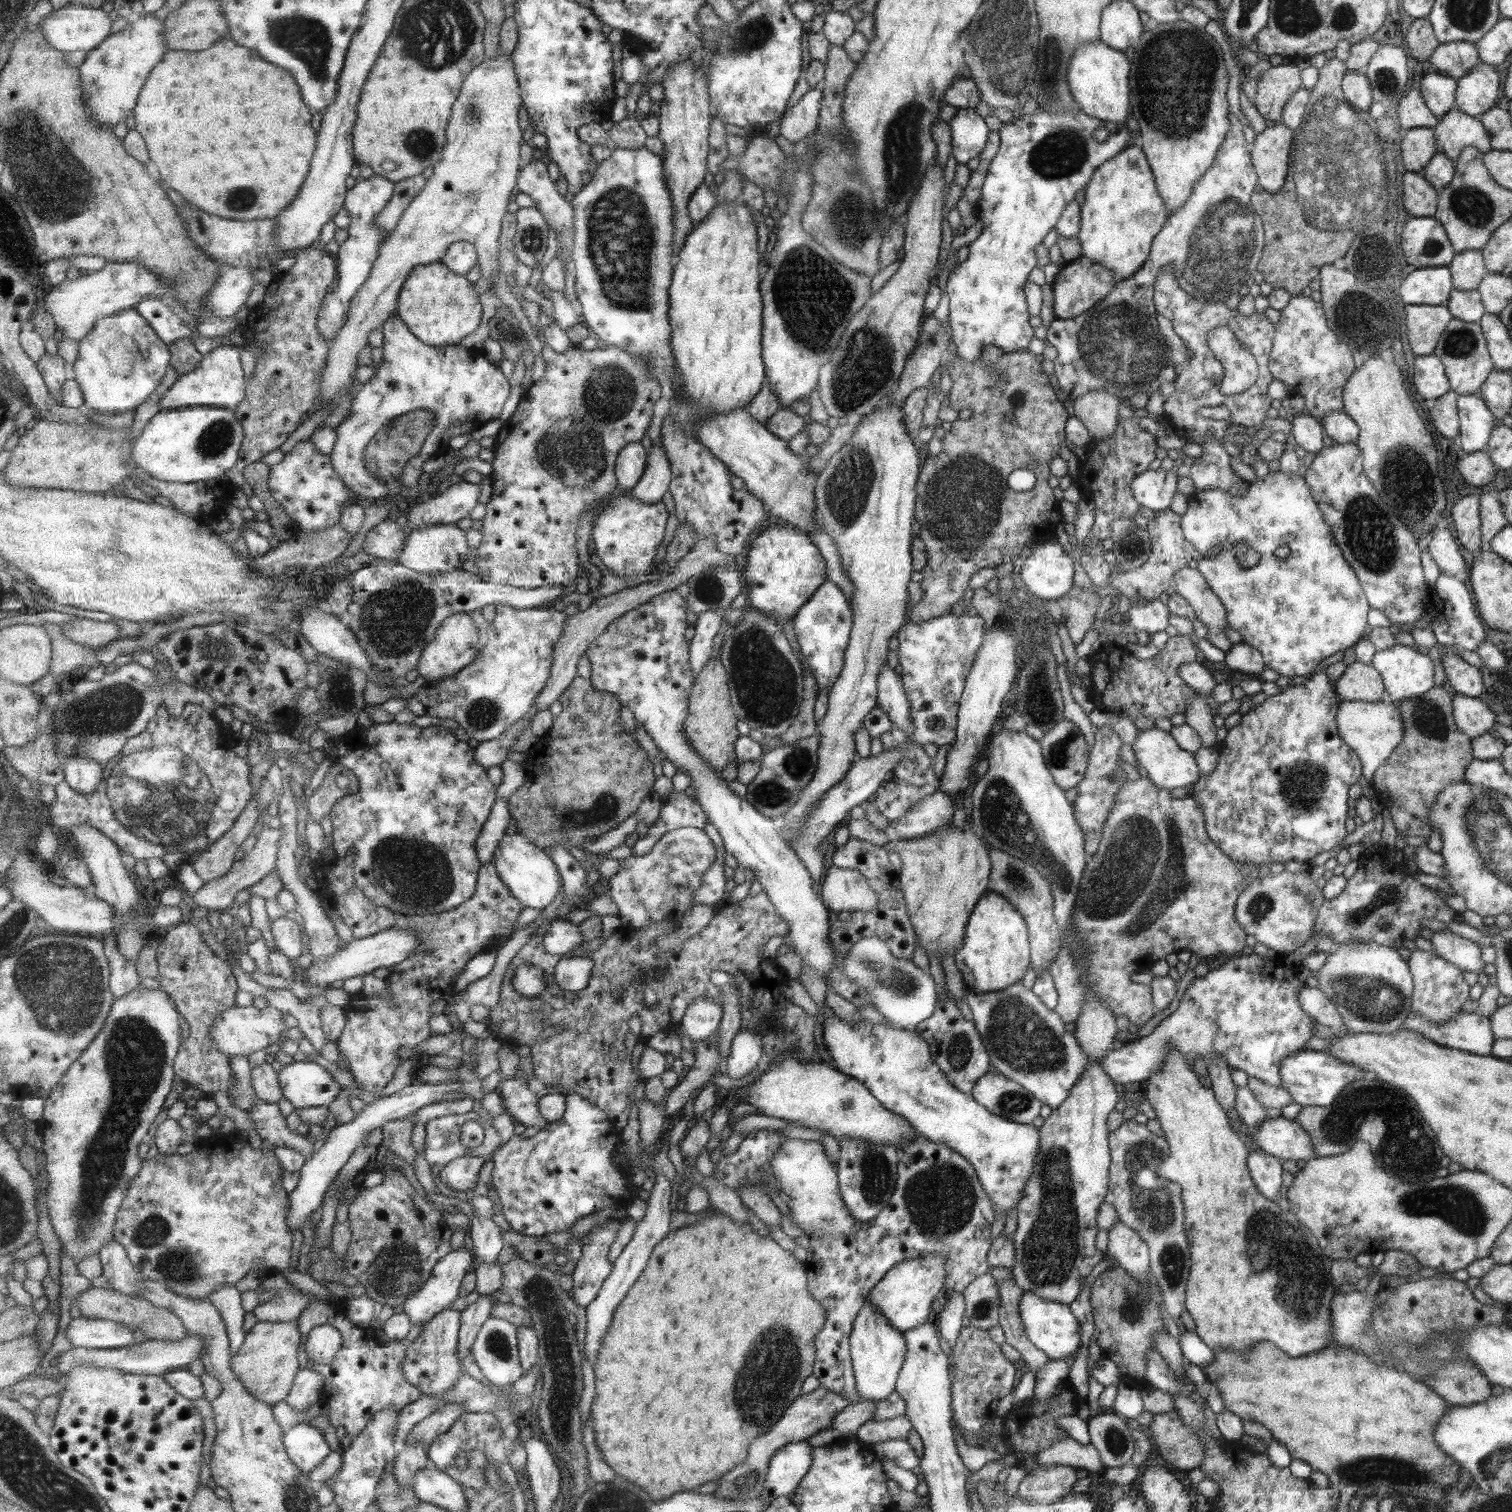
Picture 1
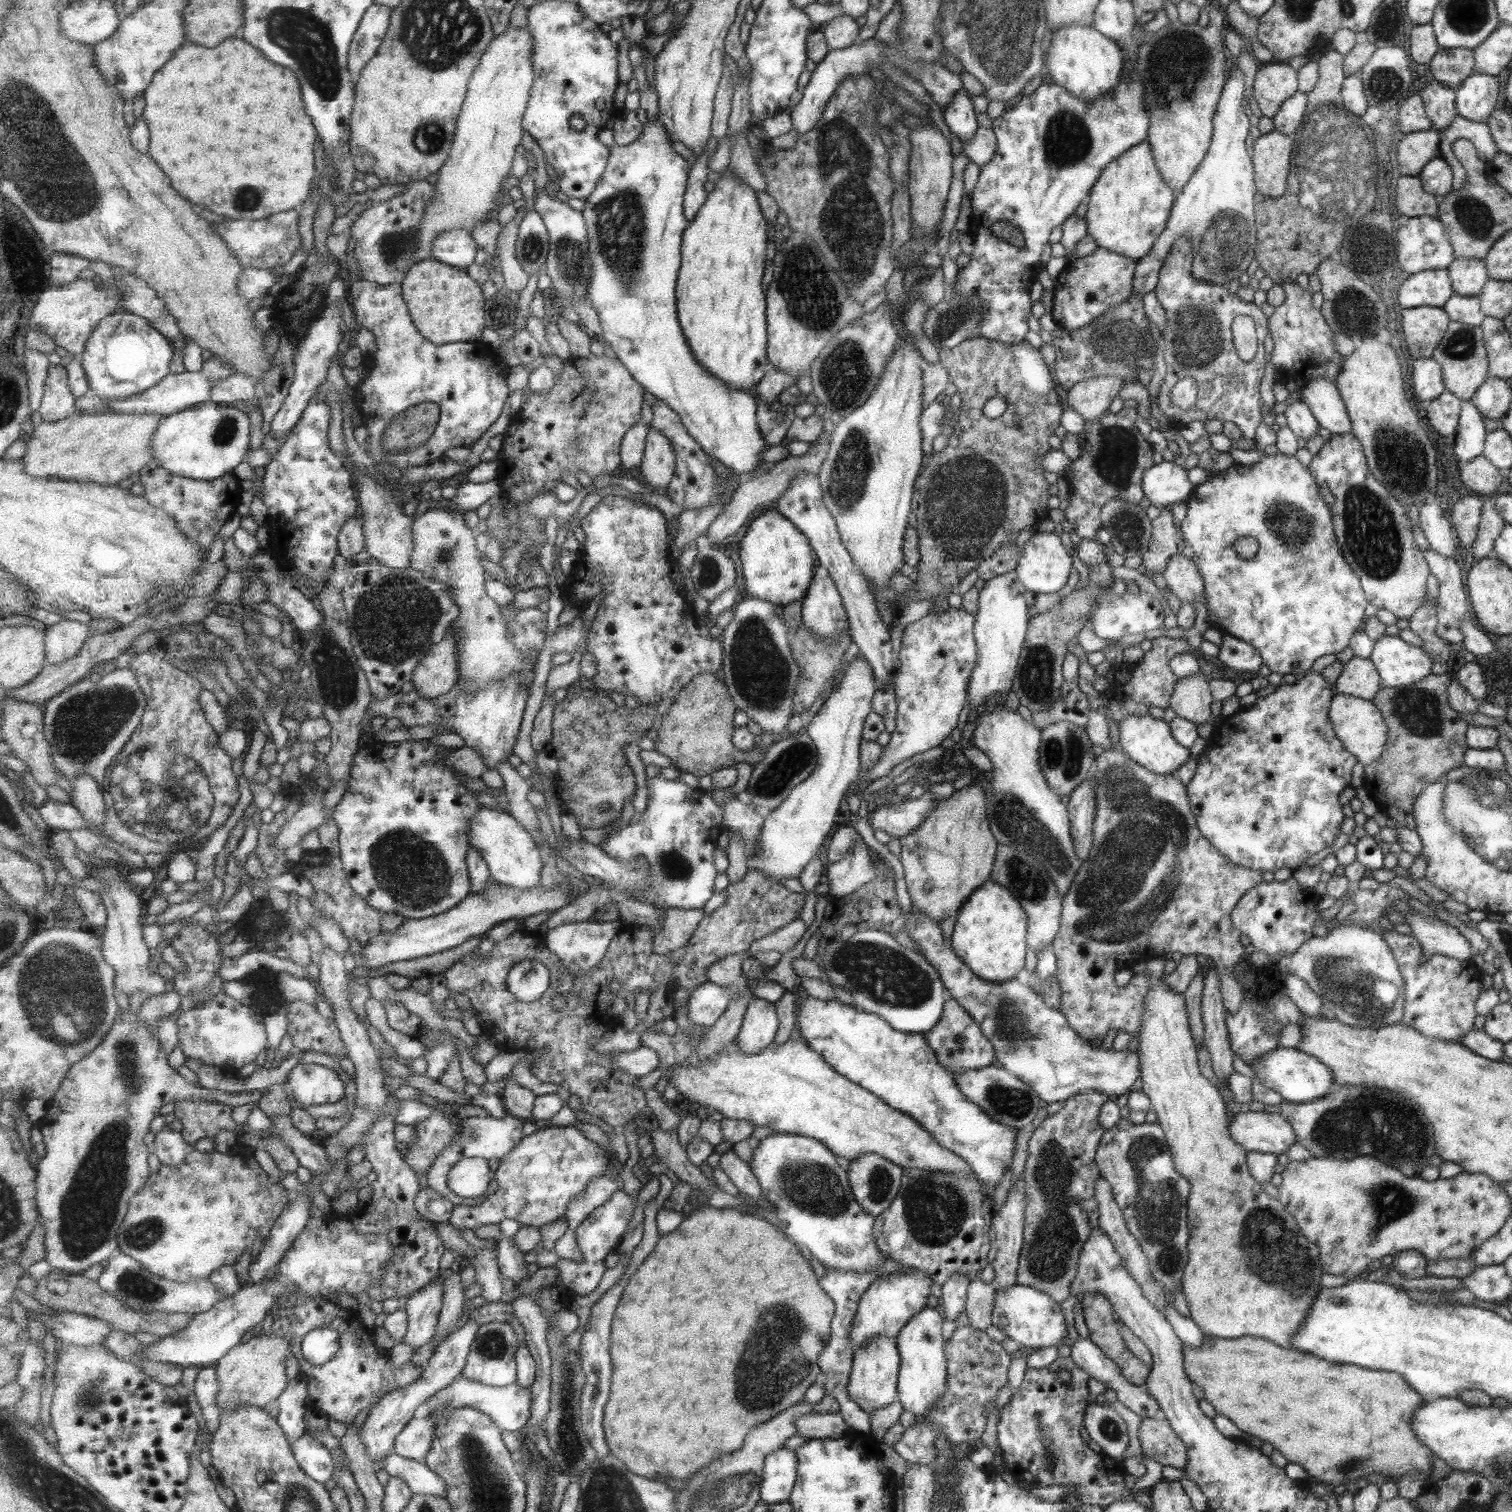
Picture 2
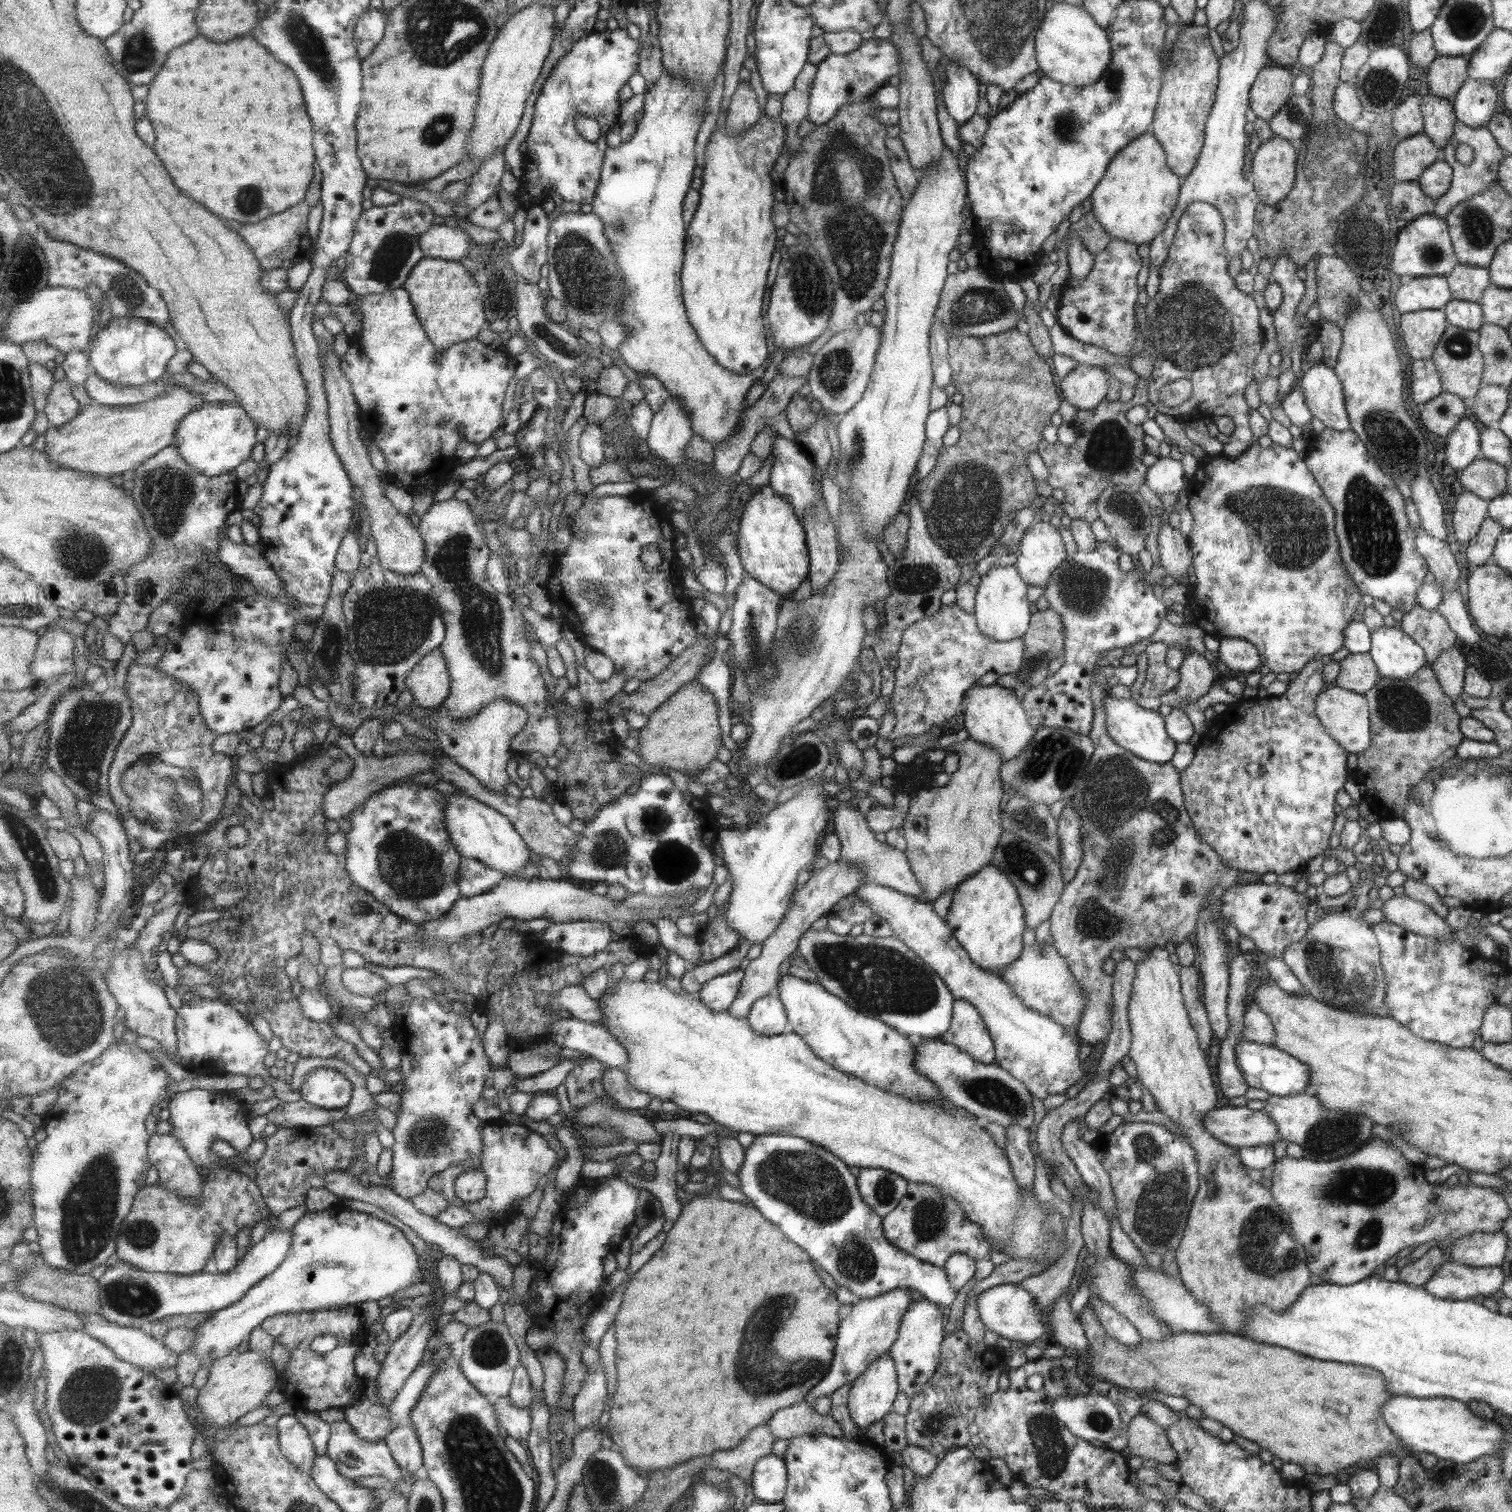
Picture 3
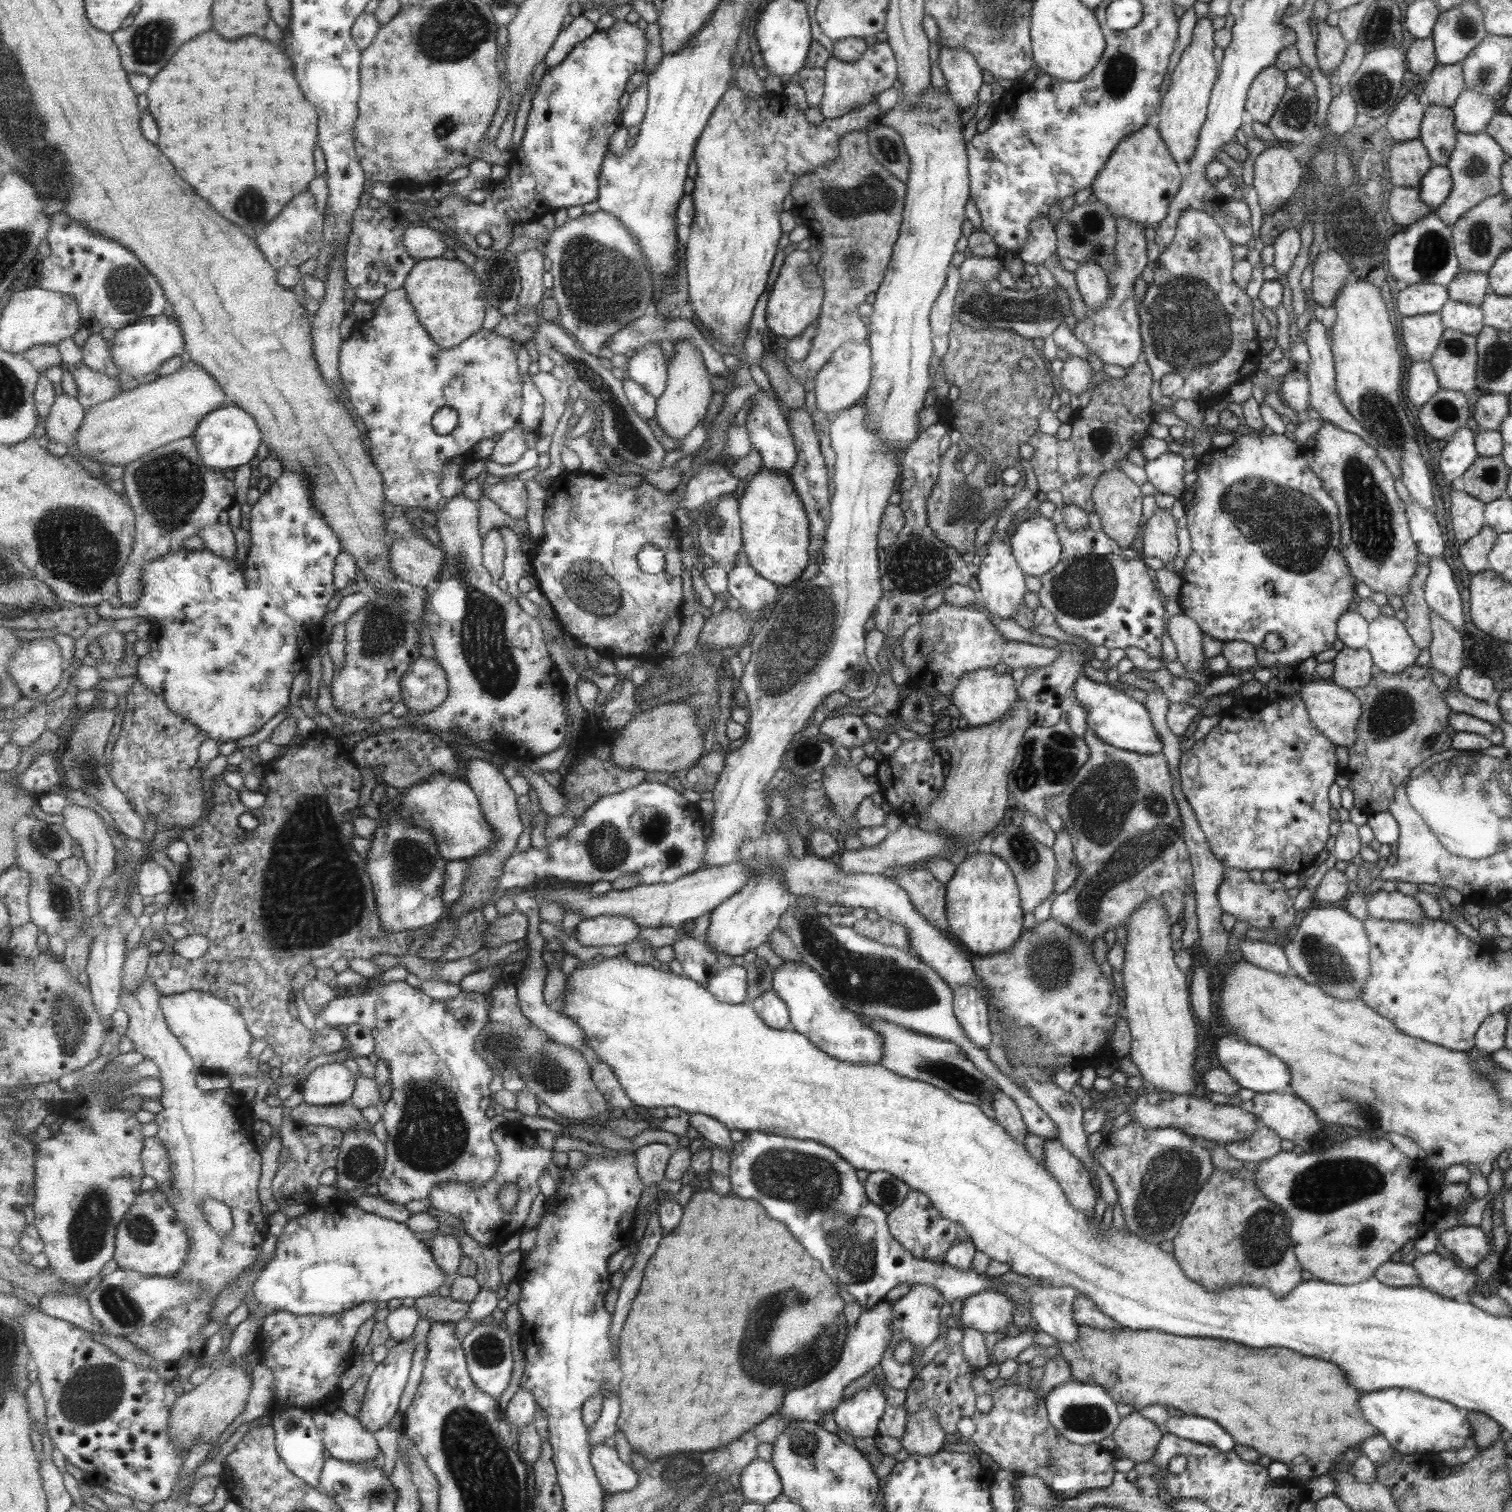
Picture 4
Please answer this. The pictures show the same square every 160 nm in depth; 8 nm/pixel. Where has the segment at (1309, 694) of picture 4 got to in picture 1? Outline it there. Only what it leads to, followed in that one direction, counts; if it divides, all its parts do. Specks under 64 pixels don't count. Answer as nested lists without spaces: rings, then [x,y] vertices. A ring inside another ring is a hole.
[[[1386,698],[1375,701],[1340,701],[1337,712],[1337,729],[1343,742],[1362,759],[1362,773],[1369,781],[1375,769],[1394,752],[1402,740],[1402,719],[1396,705]]]

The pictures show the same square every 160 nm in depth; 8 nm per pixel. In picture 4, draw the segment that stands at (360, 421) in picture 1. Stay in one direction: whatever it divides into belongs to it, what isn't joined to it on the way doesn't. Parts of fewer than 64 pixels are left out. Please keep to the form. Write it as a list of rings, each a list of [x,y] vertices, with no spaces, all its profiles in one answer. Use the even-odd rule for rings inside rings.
[[[404,288],[388,292],[374,306],[374,309],[372,316],[369,319],[357,323],[357,325],[353,327],[348,339],[343,341],[340,354],[340,370],[341,377],[343,377],[343,384],[350,394],[350,402],[356,409],[356,412],[359,417],[361,417],[362,422],[367,429],[369,451],[371,452],[374,461],[377,463],[379,470],[382,472],[386,482],[386,500],[394,506],[404,508],[406,514],[417,514],[420,511],[428,511],[437,518],[453,498],[459,497],[463,494],[463,491],[465,491],[465,468],[467,468],[467,464],[471,464],[471,462],[476,459],[475,446],[487,439],[493,439],[495,434],[503,435],[505,432],[513,430],[513,428],[517,426],[517,422],[520,421],[523,409],[524,384],[521,384],[522,378],[521,374],[519,374],[519,364],[517,364],[517,354],[515,354],[515,348],[513,348],[513,340],[511,338],[504,338],[503,336],[497,335],[497,333],[490,329],[481,329],[473,336],[470,336],[465,342],[462,342],[459,346],[454,346],[453,348],[440,347],[439,343],[435,342],[435,339],[431,334],[429,334],[429,331],[423,328],[415,307],[410,303],[407,290]],[[446,407],[457,410],[457,412],[459,412],[460,420],[459,426],[457,426],[455,432],[443,436],[435,432],[432,423],[435,414],[437,414],[441,408]]]

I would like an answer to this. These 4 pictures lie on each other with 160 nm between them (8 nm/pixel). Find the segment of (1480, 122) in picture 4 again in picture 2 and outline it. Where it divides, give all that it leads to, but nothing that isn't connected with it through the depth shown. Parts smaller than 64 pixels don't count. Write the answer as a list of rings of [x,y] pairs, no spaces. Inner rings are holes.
[[[1473,72],[1454,89],[1454,107],[1458,116],[1471,122],[1485,123],[1495,110],[1497,80],[1487,74]]]

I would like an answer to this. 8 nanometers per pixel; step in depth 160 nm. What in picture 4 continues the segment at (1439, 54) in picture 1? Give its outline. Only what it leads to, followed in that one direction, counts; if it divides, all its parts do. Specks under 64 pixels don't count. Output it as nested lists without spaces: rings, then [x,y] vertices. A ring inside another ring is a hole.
[[[1436,64],[1426,77],[1424,93],[1427,95],[1428,106],[1444,106],[1450,109],[1464,88],[1465,80],[1462,78],[1460,64]]]

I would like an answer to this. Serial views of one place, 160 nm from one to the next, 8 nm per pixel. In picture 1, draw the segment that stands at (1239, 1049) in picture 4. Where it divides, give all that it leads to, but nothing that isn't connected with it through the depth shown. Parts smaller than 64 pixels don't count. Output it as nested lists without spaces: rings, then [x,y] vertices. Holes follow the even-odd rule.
[[[1298,1050],[1289,1054],[1281,1060],[1279,1065],[1280,1086],[1283,1087],[1290,1096],[1292,1102],[1304,1106],[1329,1106],[1339,1091],[1357,1076],[1361,1070],[1356,1066],[1341,1062],[1338,1058],[1331,1056],[1325,1051]]]

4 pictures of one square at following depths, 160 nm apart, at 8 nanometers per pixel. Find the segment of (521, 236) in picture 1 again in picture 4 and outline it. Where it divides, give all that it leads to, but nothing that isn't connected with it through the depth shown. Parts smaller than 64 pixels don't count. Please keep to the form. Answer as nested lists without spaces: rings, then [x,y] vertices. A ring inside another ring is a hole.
[[[529,249],[517,254],[520,266],[518,279],[522,281],[522,291],[520,292],[518,310],[515,314],[519,313],[519,310],[526,310],[526,308],[532,308],[532,310],[540,308],[543,292],[545,292],[545,284],[543,284],[543,280],[545,280],[543,278],[545,276],[545,258],[543,258],[543,252],[538,249]]]

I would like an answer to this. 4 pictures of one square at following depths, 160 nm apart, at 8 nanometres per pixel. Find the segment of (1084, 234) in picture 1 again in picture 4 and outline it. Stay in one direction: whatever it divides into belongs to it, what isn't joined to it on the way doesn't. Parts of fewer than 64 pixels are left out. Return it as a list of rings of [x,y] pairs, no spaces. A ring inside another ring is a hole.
[[[1152,121],[1127,135],[1118,142],[1106,165],[1090,184],[1092,194],[1110,210],[1113,218],[1141,223],[1143,230],[1166,217],[1169,200],[1174,198],[1179,184],[1182,184],[1181,174],[1161,139]]]

